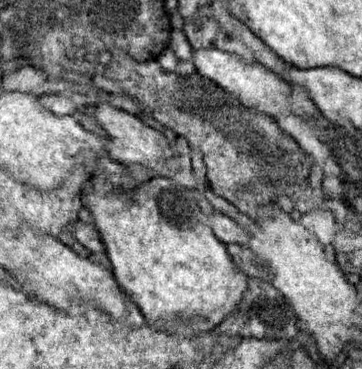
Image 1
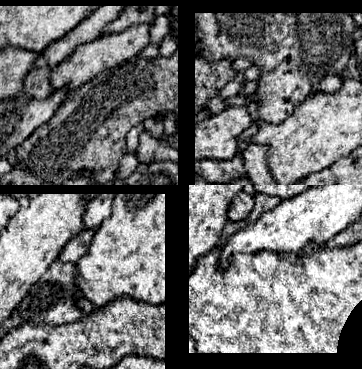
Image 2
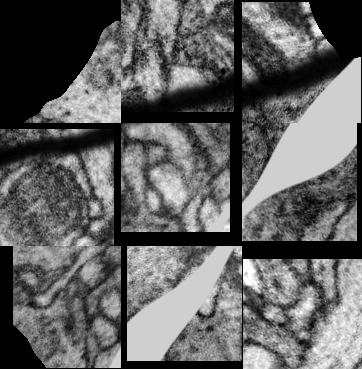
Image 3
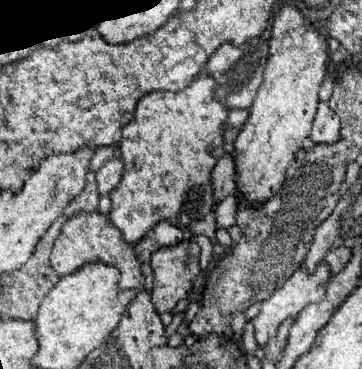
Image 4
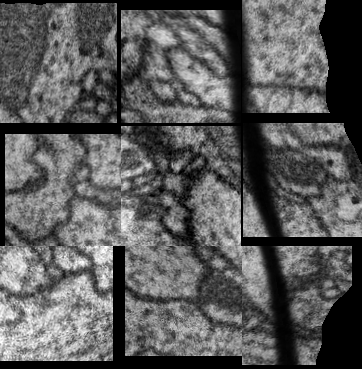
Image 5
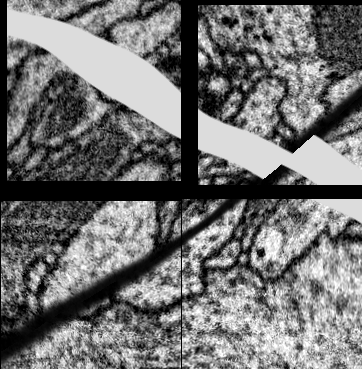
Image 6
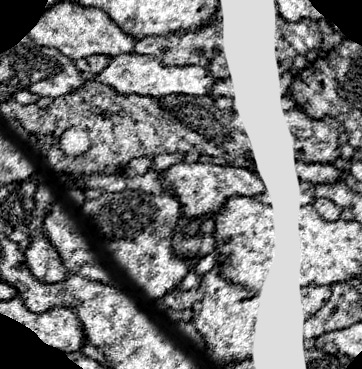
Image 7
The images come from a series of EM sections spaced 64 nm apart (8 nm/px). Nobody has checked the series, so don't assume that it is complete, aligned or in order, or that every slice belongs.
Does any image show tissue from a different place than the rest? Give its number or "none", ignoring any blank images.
3

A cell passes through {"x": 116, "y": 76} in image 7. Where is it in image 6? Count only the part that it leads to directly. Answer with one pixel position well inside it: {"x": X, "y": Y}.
{"x": 132, "y": 39}

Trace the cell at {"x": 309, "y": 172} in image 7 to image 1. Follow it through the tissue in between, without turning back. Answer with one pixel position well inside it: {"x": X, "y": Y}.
{"x": 117, "y": 100}

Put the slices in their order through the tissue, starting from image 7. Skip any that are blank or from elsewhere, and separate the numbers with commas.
7, 1, 2, 4, 5, 6

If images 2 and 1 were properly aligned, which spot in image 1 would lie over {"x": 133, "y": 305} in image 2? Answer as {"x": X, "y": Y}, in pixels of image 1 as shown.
{"x": 179, "y": 320}

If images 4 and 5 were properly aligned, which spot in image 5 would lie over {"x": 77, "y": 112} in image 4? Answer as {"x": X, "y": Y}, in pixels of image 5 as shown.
{"x": 66, "y": 325}

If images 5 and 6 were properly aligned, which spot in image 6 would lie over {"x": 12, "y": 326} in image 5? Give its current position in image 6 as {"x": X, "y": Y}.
{"x": 283, "y": 314}

